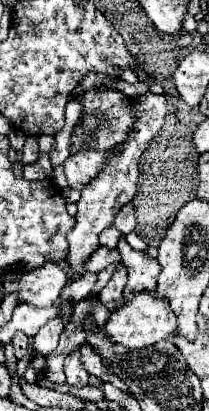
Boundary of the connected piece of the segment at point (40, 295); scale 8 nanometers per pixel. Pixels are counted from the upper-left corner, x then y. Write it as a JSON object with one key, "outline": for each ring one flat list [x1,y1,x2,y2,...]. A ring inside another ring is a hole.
{"outline":[[46,262,40,268,20,276,20,300,34,306,50,306,68,284,66,270,56,262]]}

